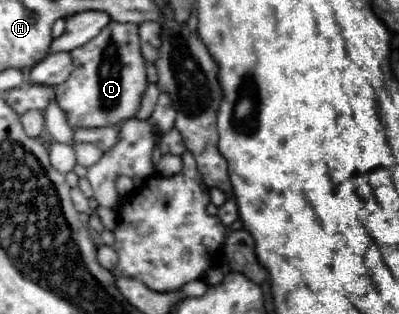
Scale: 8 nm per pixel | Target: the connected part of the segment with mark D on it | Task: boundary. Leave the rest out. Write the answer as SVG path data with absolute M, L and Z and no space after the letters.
M111 21L109 25L105 25L101 29L101 33L95 39L91 39L89 43L73 49L71 55L73 55L75 71L71 73L71 77L63 85L55 87L57 103L59 103L59 97L61 97L59 105L67 113L67 119L69 119L71 127L107 127L107 125L115 125L115 123L125 121L125 119L135 115L135 111L139 109L141 95L147 87L147 73L145 73L143 55L141 55L141 49L139 49L137 25Z

